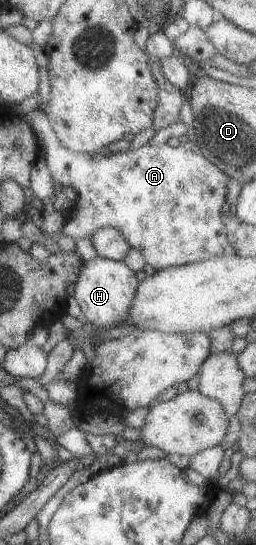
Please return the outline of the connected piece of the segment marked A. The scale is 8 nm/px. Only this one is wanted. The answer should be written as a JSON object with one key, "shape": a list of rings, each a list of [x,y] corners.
{"shape":[[[35,109],[19,117],[28,124],[34,137],[39,139],[45,148],[46,165],[53,182],[52,192],[55,193],[63,187],[70,187],[75,191],[74,206],[62,213],[61,235],[75,242],[90,239],[97,229],[115,229],[131,249],[141,253],[145,264],[154,268],[155,272],[167,267],[204,261],[209,257],[225,257],[237,253],[227,240],[220,211],[228,176],[203,157],[195,142],[188,140],[177,147],[170,147],[166,143],[146,143],[137,149],[125,149],[119,153],[79,154],[57,143],[43,110]]]}

